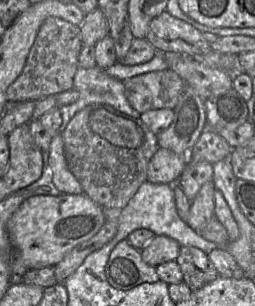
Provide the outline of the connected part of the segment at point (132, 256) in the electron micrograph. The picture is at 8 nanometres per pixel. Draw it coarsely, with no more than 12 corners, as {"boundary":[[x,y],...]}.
{"boundary":[[118,242],[105,267],[109,284],[131,290],[159,281],[140,250]]}

